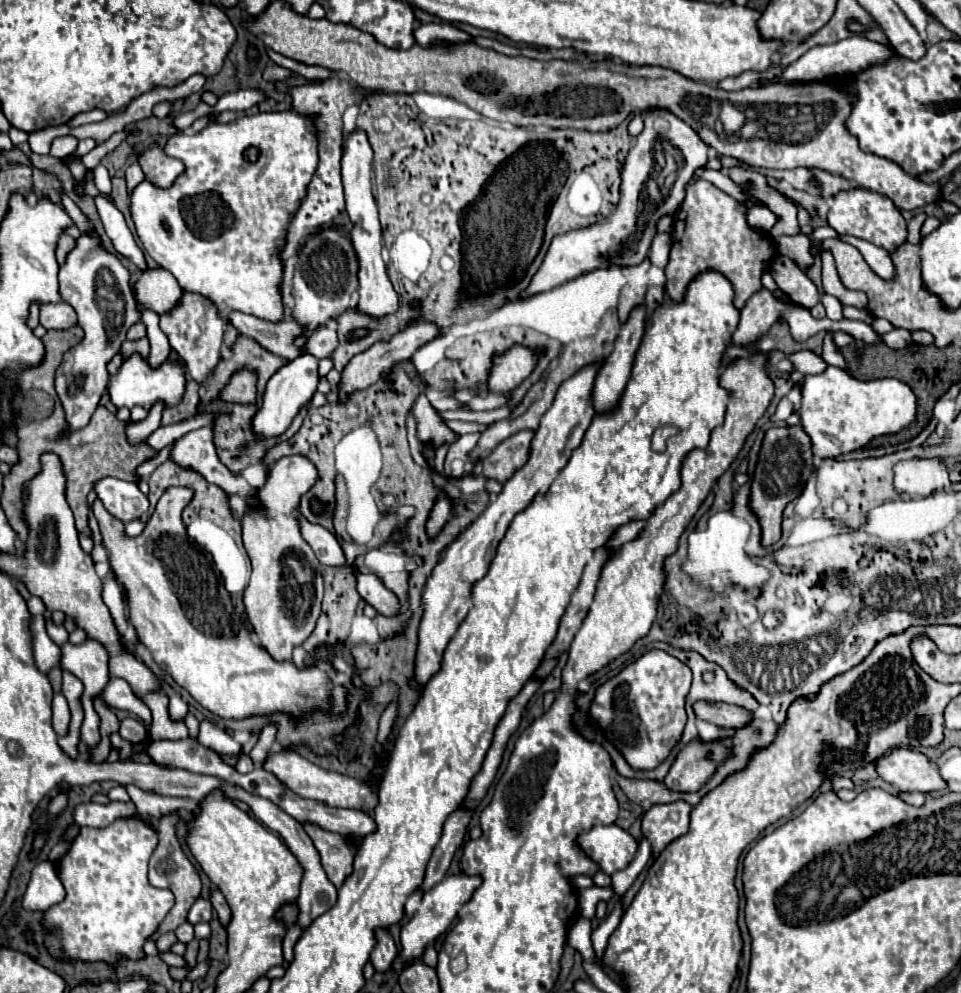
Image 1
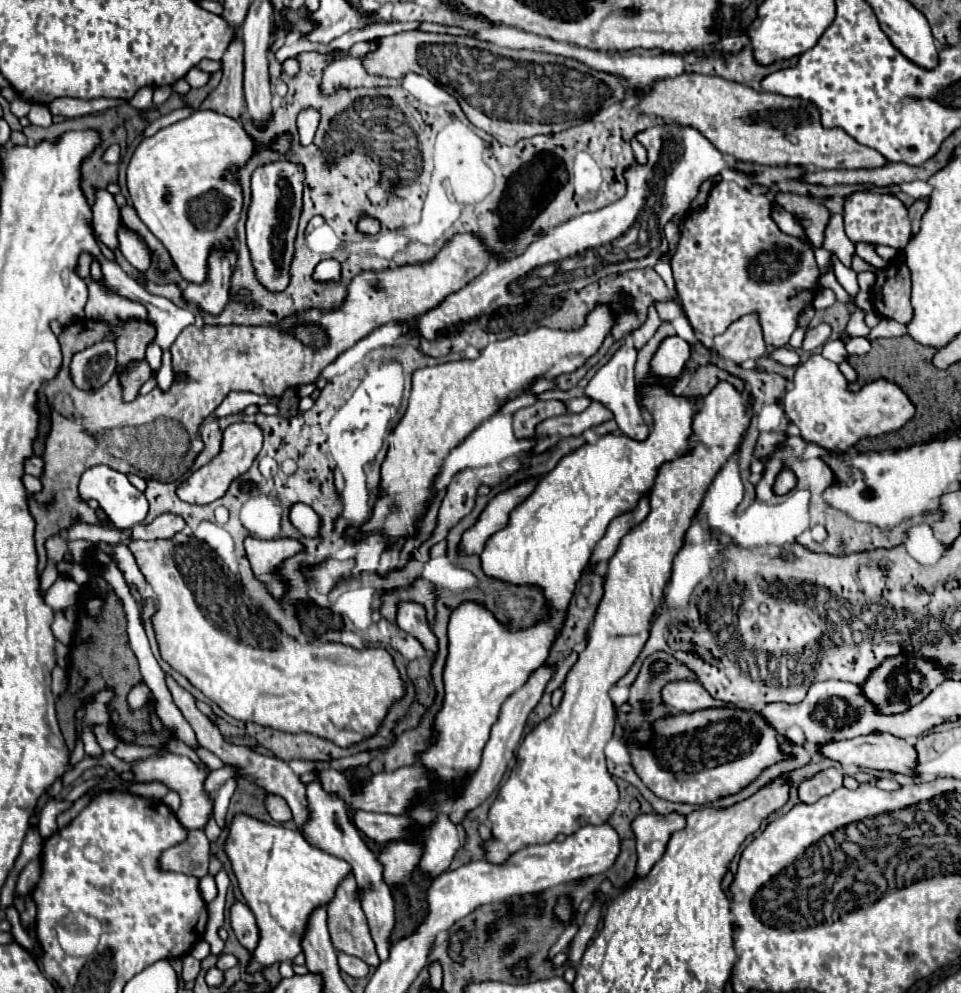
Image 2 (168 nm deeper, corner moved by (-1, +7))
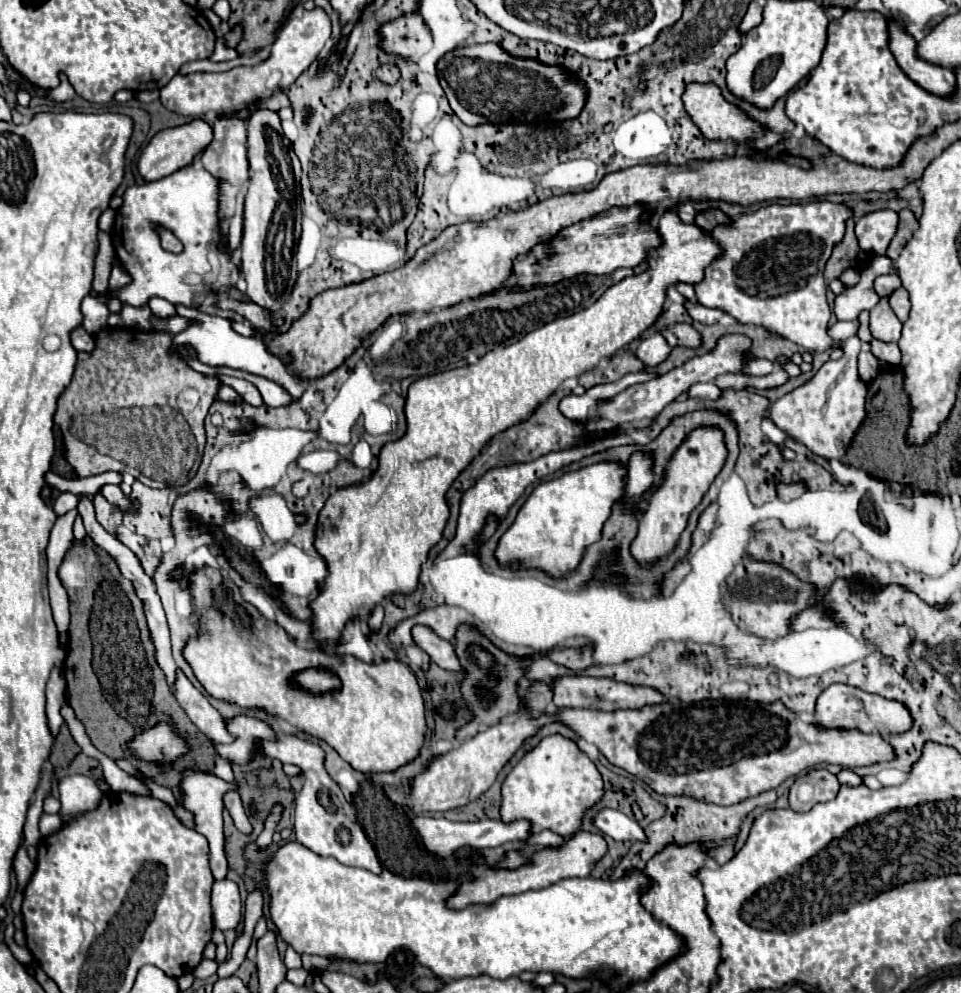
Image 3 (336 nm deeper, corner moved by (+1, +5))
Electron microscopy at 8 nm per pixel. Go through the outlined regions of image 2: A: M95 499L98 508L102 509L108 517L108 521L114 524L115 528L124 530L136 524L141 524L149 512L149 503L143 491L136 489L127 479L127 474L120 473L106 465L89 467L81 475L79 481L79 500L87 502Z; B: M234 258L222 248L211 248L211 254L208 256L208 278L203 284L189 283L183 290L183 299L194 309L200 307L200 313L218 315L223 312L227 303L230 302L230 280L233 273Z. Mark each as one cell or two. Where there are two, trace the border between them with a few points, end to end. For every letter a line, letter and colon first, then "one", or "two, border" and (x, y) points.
A: one
B: one

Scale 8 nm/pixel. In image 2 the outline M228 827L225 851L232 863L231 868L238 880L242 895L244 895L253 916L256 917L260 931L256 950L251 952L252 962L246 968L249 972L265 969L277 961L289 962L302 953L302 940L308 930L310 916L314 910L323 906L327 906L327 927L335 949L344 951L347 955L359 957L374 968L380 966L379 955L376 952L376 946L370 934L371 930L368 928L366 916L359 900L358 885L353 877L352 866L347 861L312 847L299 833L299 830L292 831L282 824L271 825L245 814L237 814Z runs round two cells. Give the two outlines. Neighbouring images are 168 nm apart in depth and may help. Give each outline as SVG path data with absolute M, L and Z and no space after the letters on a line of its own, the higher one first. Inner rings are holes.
M237 814L228 827L225 851L232 863L231 868L238 880L242 895L253 916L256 917L260 931L256 950L251 952L252 962L246 969L254 972L265 969L277 961L289 962L303 952L302 940L308 930L310 916L314 910L327 906L334 899L338 886L342 884L347 875L353 873L352 866L344 859L333 857L321 849L312 847L299 833L299 830L292 831L282 824L271 825L245 814Z
M353 873L346 876L346 879L338 886L334 899L327 905L327 927L335 949L344 951L347 955L359 957L374 968L380 966L379 955L376 952L376 946L370 934L371 930L368 928L366 916L361 907L358 885Z

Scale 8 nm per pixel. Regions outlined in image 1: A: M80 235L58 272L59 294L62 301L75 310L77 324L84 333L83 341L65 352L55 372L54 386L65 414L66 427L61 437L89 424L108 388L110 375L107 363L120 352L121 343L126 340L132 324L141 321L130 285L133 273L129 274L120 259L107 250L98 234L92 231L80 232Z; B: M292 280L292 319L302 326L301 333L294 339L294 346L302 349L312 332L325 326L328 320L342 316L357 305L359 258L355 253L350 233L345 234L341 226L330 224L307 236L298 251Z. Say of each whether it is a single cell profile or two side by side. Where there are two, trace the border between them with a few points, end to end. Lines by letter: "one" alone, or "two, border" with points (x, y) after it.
A: one
B: one

